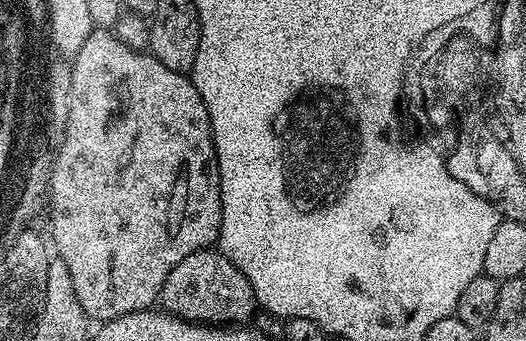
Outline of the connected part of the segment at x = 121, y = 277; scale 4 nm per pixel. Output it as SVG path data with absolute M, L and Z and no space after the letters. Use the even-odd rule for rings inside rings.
M107 30L92 31L85 46L81 46L81 50L75 53L71 70L75 100L71 100L71 113L66 115L63 130L63 144L59 146L54 165L49 172L50 201L54 205L54 251L58 259L63 260L65 266L69 266L69 278L73 278L73 290L85 314L92 321L106 322L121 318L125 314L148 311L158 301L161 286L165 278L169 278L169 270L173 270L173 266L177 266L181 258L189 258L189 254L210 249L218 241L221 230L219 167L209 110L205 110L201 94L197 94L195 84L184 73L169 70L169 66L162 64L150 51L138 52L125 46L125 42L121 42Z

